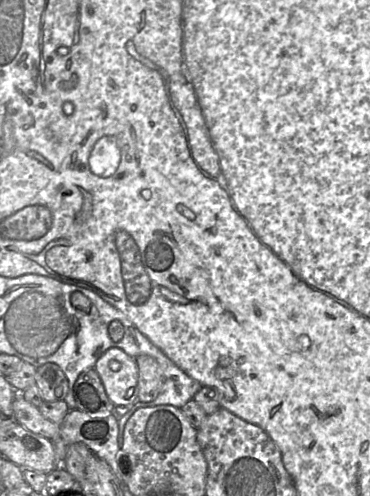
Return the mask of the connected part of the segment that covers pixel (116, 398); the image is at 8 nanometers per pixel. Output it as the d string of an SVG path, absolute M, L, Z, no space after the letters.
M120 348L108 349L94 366L114 406L134 404L138 395L138 367Z

